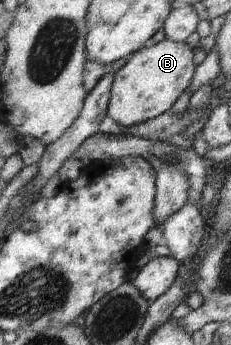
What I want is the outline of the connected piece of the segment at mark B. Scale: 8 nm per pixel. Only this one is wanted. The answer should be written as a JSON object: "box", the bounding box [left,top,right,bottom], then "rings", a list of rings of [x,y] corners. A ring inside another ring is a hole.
{"box":[108,38,198,129],"rings":[[[167,38],[138,50],[124,61],[123,67],[116,72],[108,116],[127,129],[171,110],[181,94],[190,88],[198,67],[193,62],[192,48],[183,41]]]}

